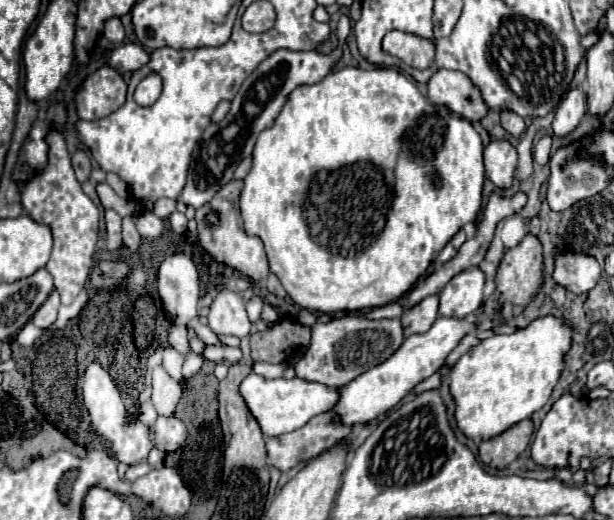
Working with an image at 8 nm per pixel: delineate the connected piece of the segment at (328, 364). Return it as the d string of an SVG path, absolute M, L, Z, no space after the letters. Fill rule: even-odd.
M300 310L298 320L312 328L312 344L302 360L294 364L296 376L308 382L318 382L330 388L342 388L346 382L354 380L356 376L364 374L366 370L378 366L380 362L388 360L398 346L402 344L402 326L400 320L364 320L358 316L342 316L332 318L328 322L318 322L318 318L308 312Z

